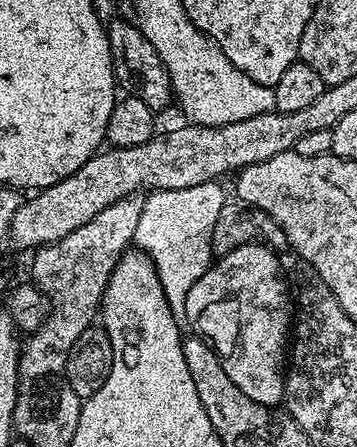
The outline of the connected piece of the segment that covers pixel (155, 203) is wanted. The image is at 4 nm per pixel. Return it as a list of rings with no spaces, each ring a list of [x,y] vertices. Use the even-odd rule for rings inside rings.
[[[214,181],[194,184],[194,188],[153,190],[145,197],[142,216],[138,219],[135,245],[143,250],[154,264],[172,315],[178,320],[184,318],[186,296],[190,296],[190,288],[198,284],[198,280],[214,261],[214,224],[226,201],[220,185],[219,181]]]

